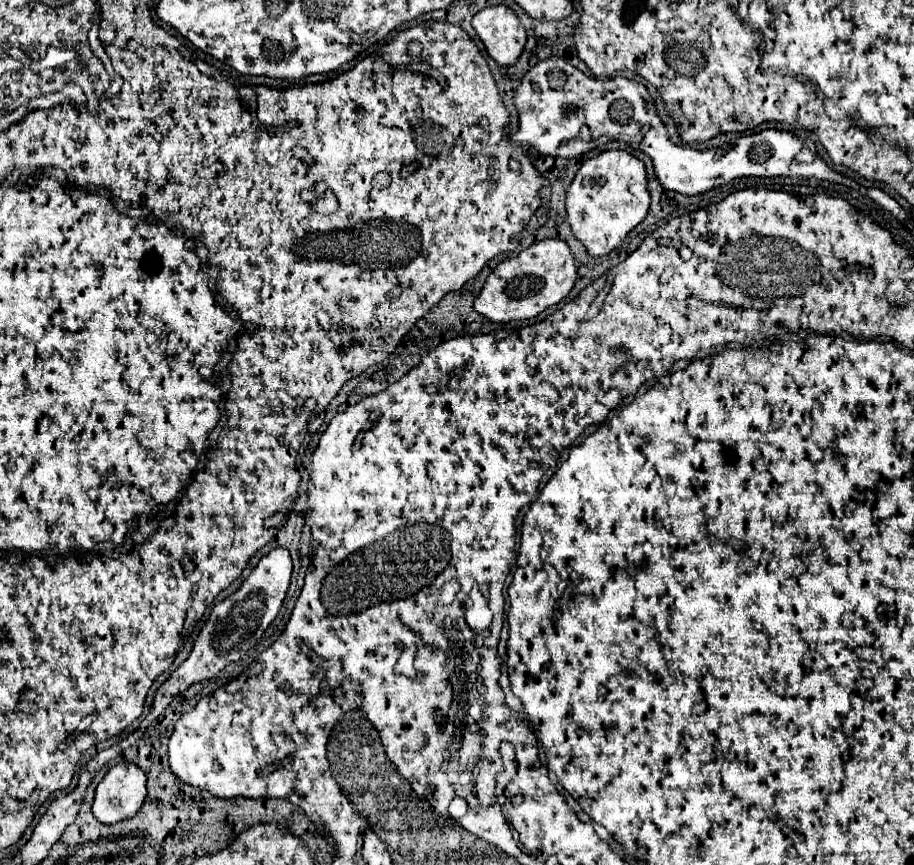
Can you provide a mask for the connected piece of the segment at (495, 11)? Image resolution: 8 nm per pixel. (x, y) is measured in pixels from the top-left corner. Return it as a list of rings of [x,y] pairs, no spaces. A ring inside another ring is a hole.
[[[507,6],[483,8],[473,16],[473,28],[483,40],[487,54],[499,66],[511,66],[521,56],[527,36],[519,18]]]

